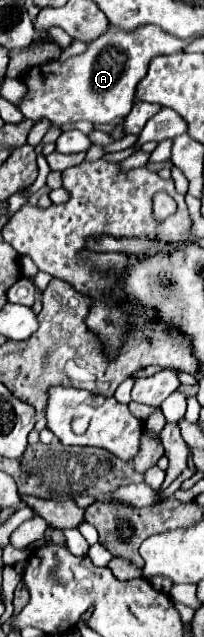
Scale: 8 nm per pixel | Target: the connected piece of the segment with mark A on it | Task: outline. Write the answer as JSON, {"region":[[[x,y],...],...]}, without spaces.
{"region":[[[108,24],[108,30],[102,36],[88,42],[86,52],[64,62],[56,60],[52,64],[46,62],[34,66],[22,78],[28,92],[16,106],[24,114],[24,118],[32,120],[34,124],[44,118],[50,120],[54,126],[78,120],[88,120],[92,124],[114,122],[130,114],[134,106],[136,86],[146,76],[150,60],[160,54],[182,52],[186,44],[188,42],[178,40],[178,36],[168,34],[152,24],[144,24],[136,30],[122,30]]]}

